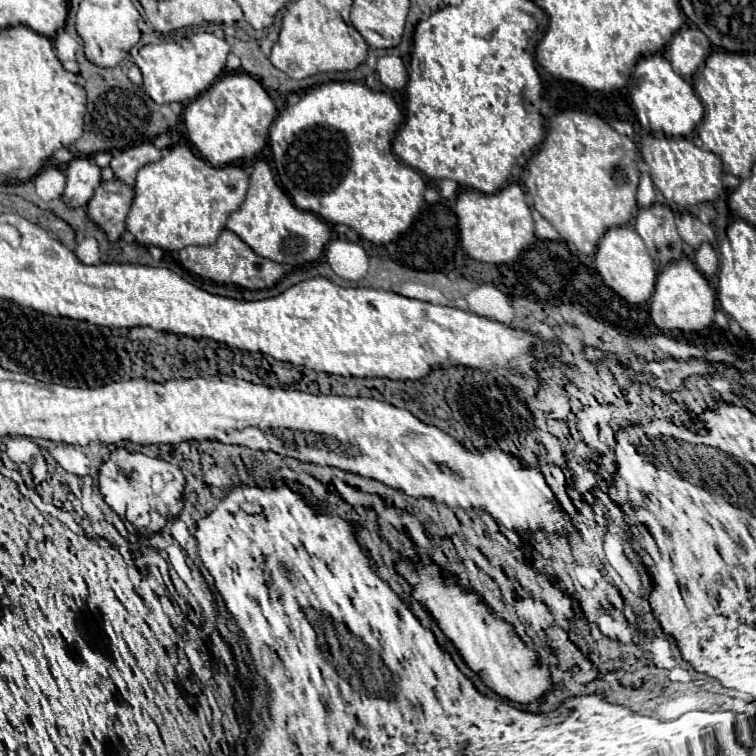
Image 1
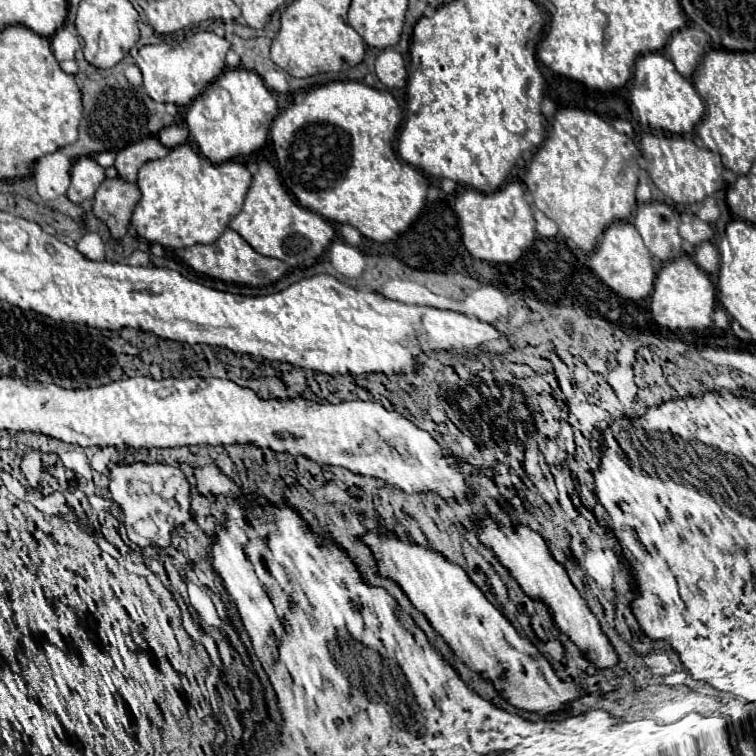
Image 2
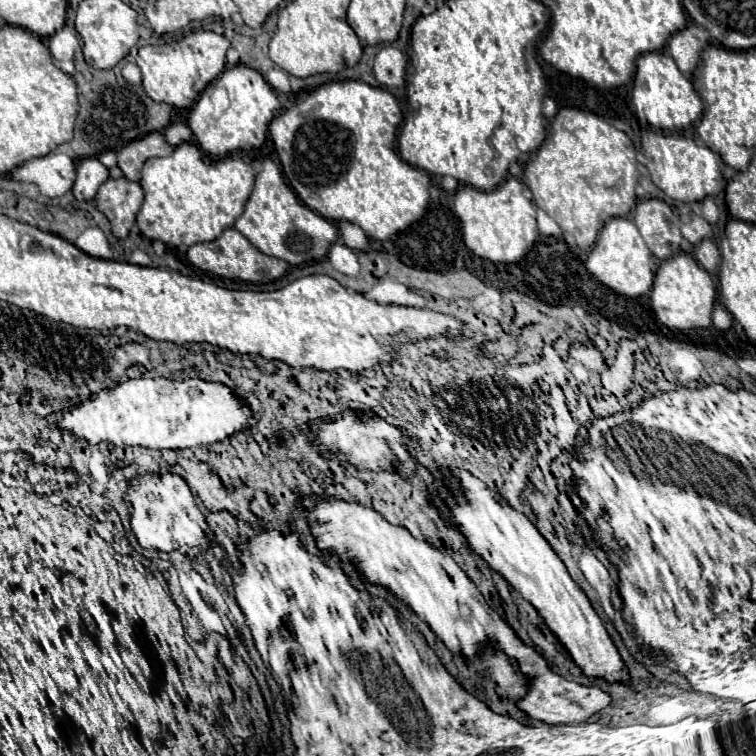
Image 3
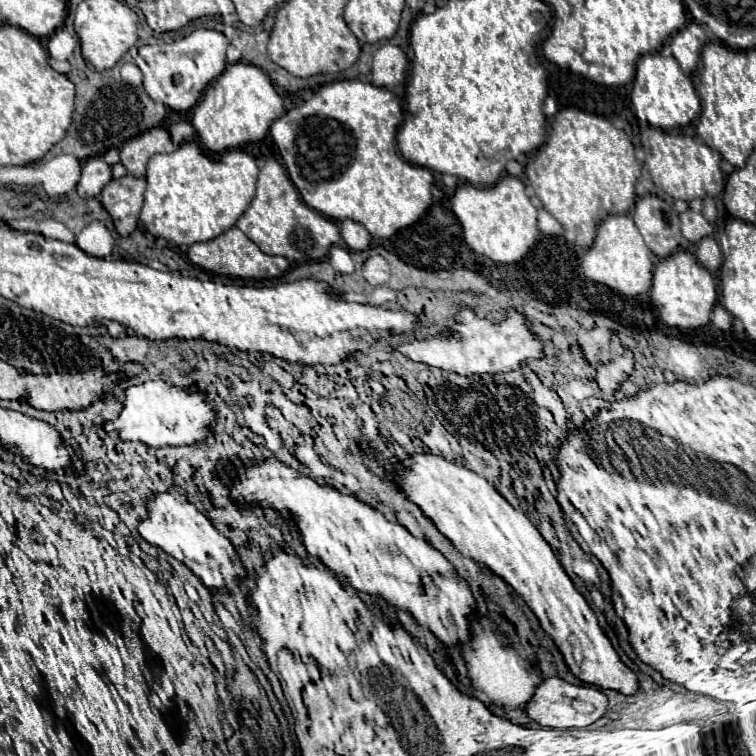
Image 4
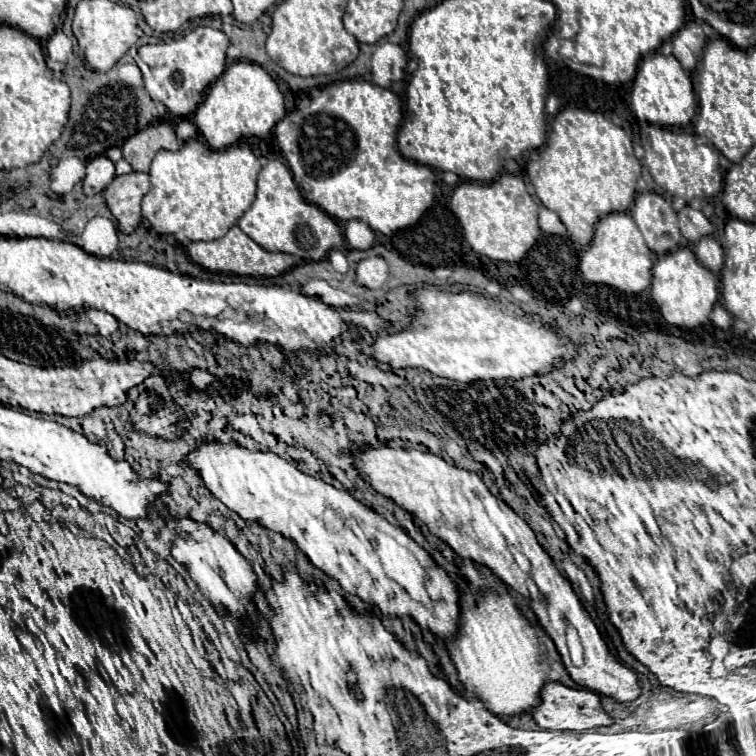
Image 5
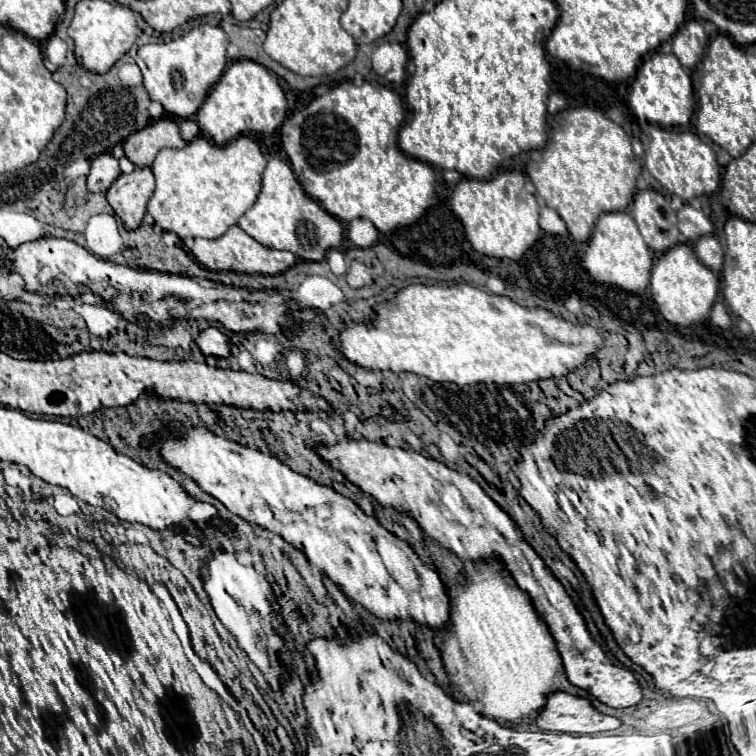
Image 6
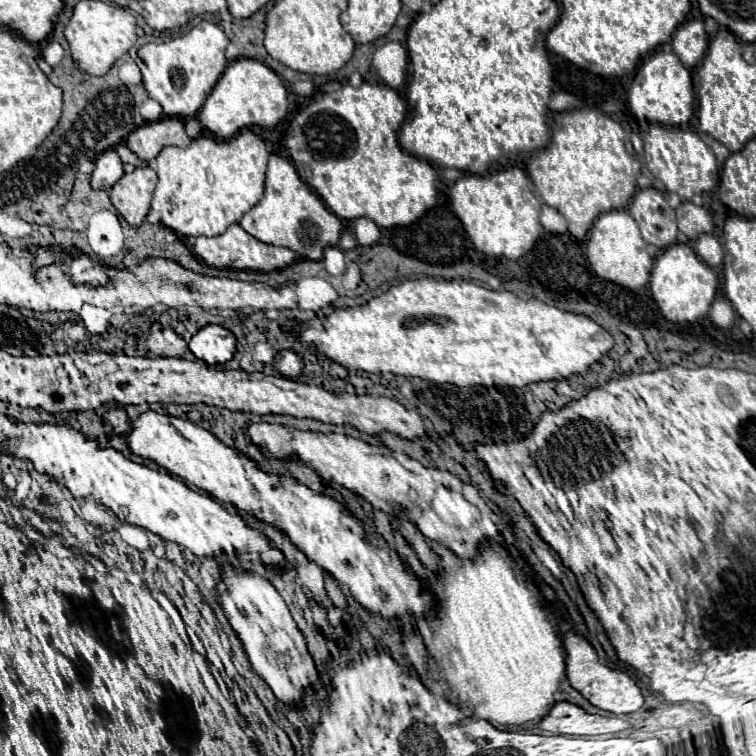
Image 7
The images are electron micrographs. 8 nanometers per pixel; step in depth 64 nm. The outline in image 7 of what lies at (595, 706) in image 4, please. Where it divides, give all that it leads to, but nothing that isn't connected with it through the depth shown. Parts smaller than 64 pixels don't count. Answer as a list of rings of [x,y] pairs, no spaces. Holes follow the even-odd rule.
[[[558,702],[548,716],[542,718],[540,728],[550,734],[570,734],[570,736],[602,736],[618,734],[630,728],[630,722],[618,716],[588,716],[582,708]]]

